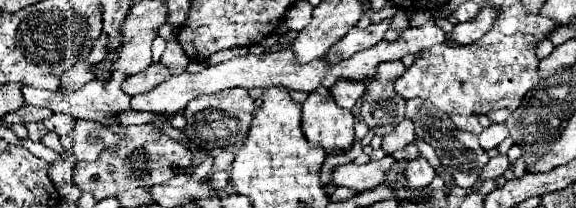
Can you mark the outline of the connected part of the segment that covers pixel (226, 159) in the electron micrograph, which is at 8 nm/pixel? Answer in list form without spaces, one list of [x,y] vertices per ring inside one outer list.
[[[223,150],[216,158],[215,158],[215,168],[205,176],[205,178],[211,178],[211,174],[215,172],[215,170],[227,170],[229,166],[231,166],[233,160],[235,158],[235,153],[229,150]]]

